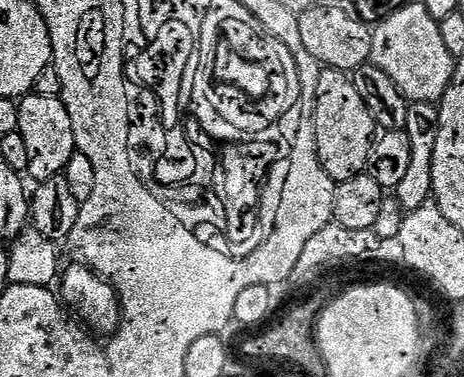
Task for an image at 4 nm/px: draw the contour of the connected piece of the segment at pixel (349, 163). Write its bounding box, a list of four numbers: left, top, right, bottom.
[315,69,376,183]

